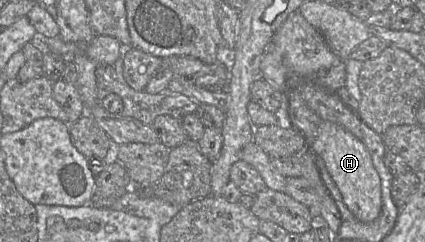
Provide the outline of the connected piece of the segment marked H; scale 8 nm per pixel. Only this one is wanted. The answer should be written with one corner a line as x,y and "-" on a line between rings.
323,120
309,150
325,164
349,211
361,222
376,220
382,209
381,180
366,146
343,127

